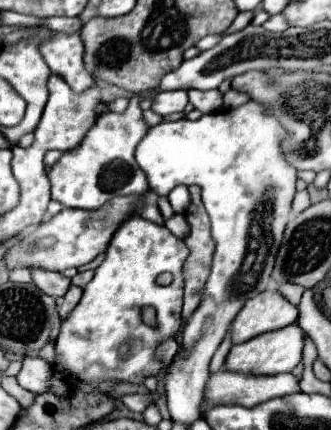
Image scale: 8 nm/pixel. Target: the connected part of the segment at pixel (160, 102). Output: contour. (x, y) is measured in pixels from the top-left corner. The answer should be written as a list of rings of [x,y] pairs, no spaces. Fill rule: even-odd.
[[[174,90],[174,92],[160,92],[152,100],[152,110],[160,116],[168,116],[172,112],[184,112],[188,104],[188,94],[184,90]]]

